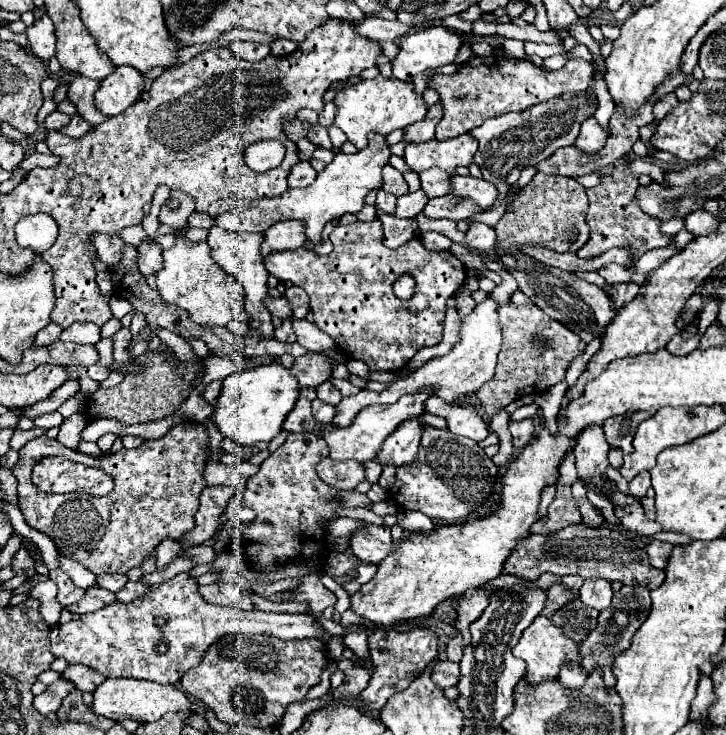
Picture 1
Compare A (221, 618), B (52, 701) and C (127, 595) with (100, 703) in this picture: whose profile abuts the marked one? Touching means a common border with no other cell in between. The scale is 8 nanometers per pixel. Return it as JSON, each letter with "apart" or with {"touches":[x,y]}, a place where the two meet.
{"A":{"touches":[141,679]},"B":"apart","C":"apart"}

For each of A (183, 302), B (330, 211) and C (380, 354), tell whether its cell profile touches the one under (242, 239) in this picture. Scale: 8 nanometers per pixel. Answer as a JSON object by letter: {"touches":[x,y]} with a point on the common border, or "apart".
{"A":{"touches":[230,275]},"B":{"touches":[237,231]},"C":{"touches":[265,267]}}

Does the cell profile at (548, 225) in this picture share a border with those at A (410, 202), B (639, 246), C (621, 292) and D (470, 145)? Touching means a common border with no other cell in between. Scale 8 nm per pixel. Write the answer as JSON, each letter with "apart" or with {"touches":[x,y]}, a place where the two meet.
{"A":"apart","B":{"touches":[585,220]},"C":"apart","D":"apart"}

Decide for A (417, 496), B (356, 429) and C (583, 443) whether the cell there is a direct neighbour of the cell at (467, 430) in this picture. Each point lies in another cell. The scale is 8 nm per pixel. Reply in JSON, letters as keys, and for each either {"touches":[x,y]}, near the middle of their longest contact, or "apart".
{"A":{"touches":[462,436]},"B":{"touches":[425,401]},"C":"apart"}

